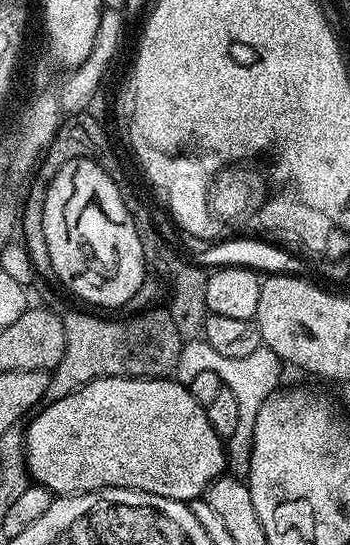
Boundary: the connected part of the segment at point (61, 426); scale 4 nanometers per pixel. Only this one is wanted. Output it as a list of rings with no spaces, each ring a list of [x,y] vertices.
[[[114,375],[104,379],[94,379],[79,388],[79,390],[74,391],[73,394],[48,402],[31,421],[32,423],[26,424],[25,427],[27,436],[27,469],[31,472],[32,480],[38,486],[47,487],[59,497],[84,495],[86,491],[99,491],[103,487],[124,487],[125,489],[153,493],[157,497],[169,497],[170,499],[190,504],[192,499],[200,498],[207,488],[210,487],[212,481],[219,478],[227,470],[227,448],[224,436],[218,435],[213,429],[213,425],[207,416],[207,408],[200,405],[191,396],[190,390],[182,382],[176,381],[171,377],[166,379],[133,379],[126,375]]]

